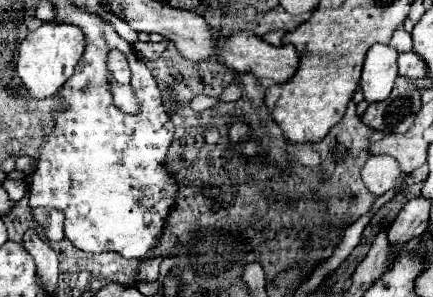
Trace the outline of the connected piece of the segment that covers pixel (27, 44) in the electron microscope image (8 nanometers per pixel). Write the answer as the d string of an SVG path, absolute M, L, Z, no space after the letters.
M48 22L48 24L40 24L40 28L36 28L34 32L28 32L28 36L18 48L18 62L16 62L16 72L28 96L34 100L54 96L62 88L62 84L74 74L74 66L82 58L84 48L86 48L86 40L78 26Z

